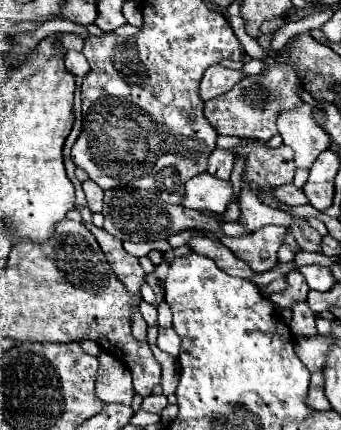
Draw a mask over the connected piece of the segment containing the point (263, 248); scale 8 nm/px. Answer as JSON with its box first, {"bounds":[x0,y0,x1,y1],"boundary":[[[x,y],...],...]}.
{"bounds":[220,226,286,272],"boundary":[[[264,226],[262,230],[242,238],[220,234],[220,242],[228,246],[234,256],[244,260],[254,272],[266,272],[278,264],[276,252],[280,248],[282,234],[286,234],[284,226]]]}

